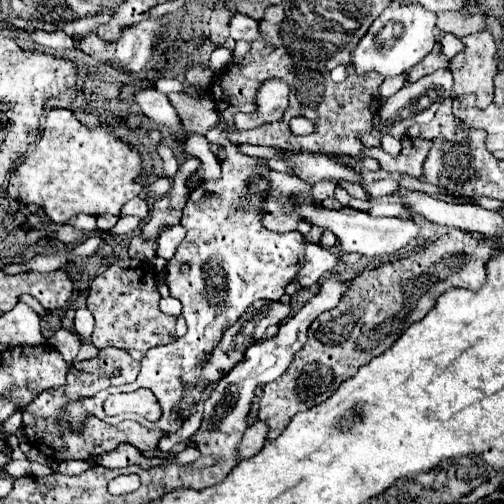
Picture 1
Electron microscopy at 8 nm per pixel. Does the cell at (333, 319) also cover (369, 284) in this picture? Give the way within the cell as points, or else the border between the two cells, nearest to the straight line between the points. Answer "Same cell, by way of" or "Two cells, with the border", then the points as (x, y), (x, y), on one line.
Same cell, by way of (342, 321), (363, 293)

